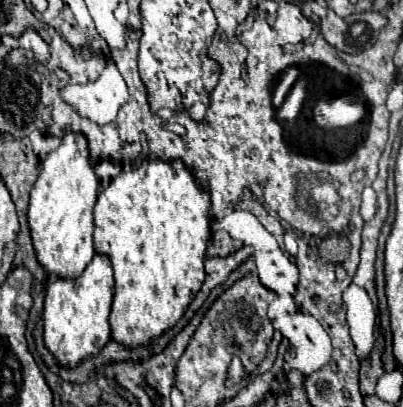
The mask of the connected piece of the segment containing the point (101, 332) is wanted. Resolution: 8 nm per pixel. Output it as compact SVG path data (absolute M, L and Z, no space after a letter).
M96 252L92 262L78 278L56 276L44 302L44 342L54 358L64 366L76 366L80 360L94 356L110 340L110 306L114 294L114 276L108 256Z

